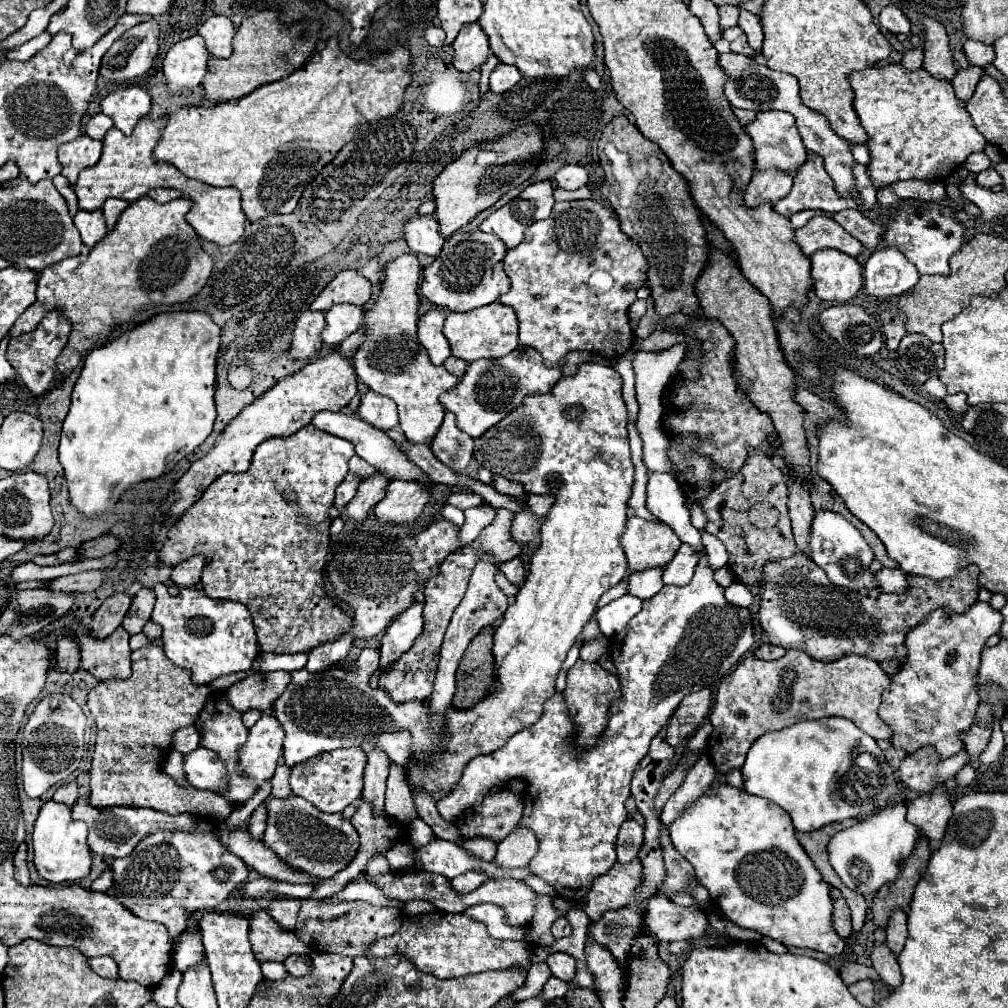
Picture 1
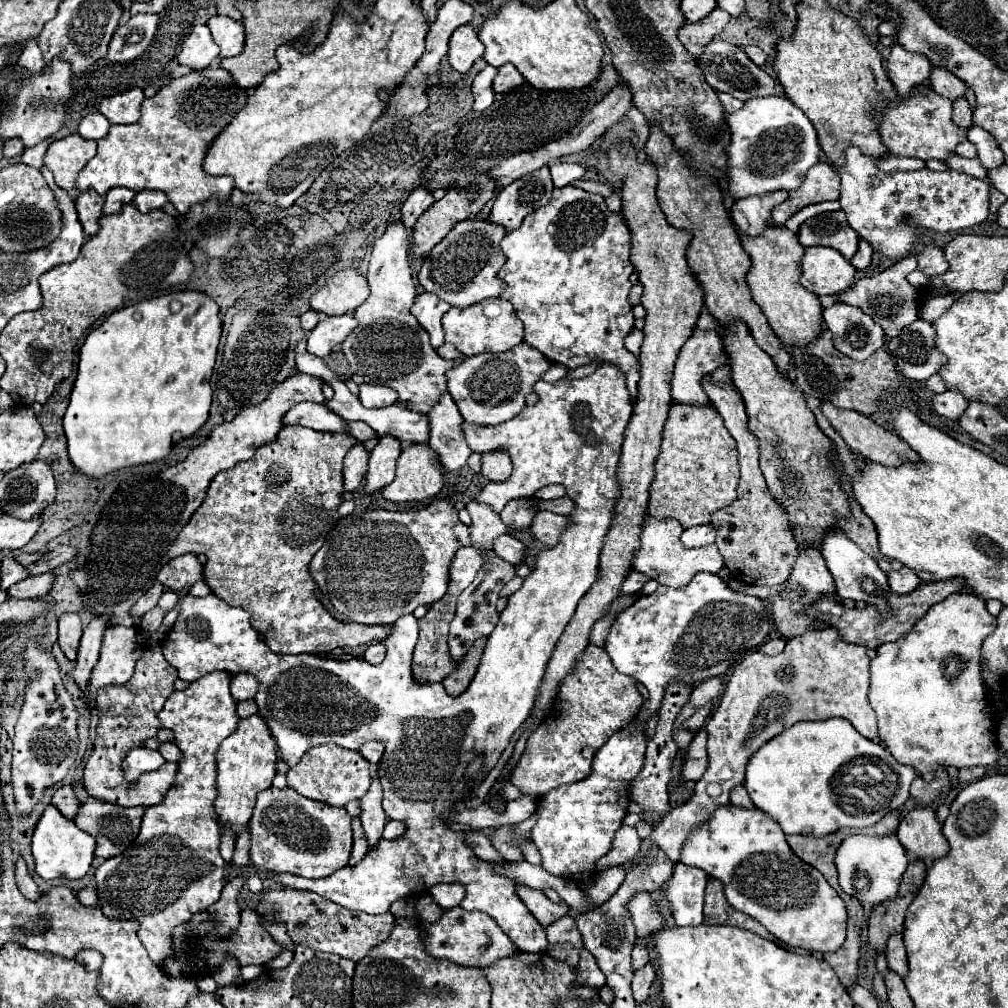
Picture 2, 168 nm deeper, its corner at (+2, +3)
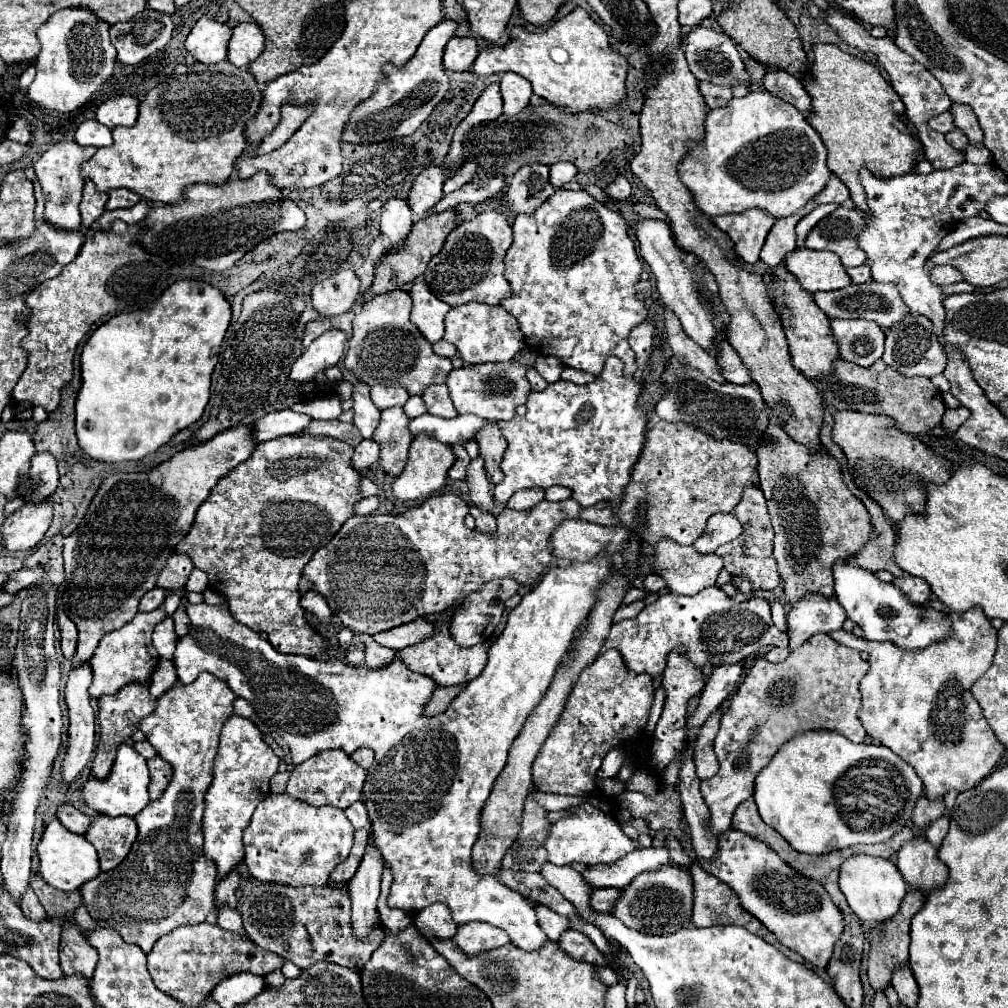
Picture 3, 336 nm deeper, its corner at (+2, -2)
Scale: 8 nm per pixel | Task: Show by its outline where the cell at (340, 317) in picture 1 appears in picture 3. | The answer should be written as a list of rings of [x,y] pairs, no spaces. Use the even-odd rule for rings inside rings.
[[[331,328],[323,332],[293,364],[291,382],[309,382],[317,372],[335,366],[345,354],[347,348],[345,344],[347,344],[347,334],[343,330]]]

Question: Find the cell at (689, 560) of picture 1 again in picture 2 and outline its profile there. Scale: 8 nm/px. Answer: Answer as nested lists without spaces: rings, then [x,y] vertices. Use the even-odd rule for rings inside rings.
[[[697,525],[697,527],[689,527],[683,531],[681,541],[685,547],[701,547],[701,545],[709,545],[715,543],[715,529],[711,525]]]

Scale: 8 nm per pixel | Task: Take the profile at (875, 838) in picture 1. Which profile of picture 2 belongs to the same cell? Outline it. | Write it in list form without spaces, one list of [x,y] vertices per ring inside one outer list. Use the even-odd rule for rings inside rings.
[[[849,835],[835,855],[835,865],[839,871],[839,885],[845,893],[859,899],[863,907],[877,907],[897,895],[901,877],[909,865],[905,849],[899,845],[895,835],[869,837],[869,835]]]

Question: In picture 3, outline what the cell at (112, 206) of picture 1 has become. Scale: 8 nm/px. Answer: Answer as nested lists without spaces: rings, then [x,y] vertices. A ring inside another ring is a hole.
[[[117,188],[117,190],[109,192],[109,202],[107,202],[105,210],[133,208],[139,200],[141,200],[141,196],[139,196],[139,194],[133,194],[131,190],[125,190],[125,188]]]

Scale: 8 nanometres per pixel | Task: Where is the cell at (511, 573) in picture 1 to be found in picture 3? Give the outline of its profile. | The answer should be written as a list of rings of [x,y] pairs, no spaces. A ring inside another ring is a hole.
[[[471,506],[471,508],[469,508],[469,512],[471,512],[471,514],[473,514],[473,518],[477,520],[477,526],[475,526],[475,530],[477,530],[477,532],[481,532],[481,534],[493,534],[493,532],[497,530],[495,516],[489,516],[489,514],[485,514],[483,510],[477,510],[475,506]]]

